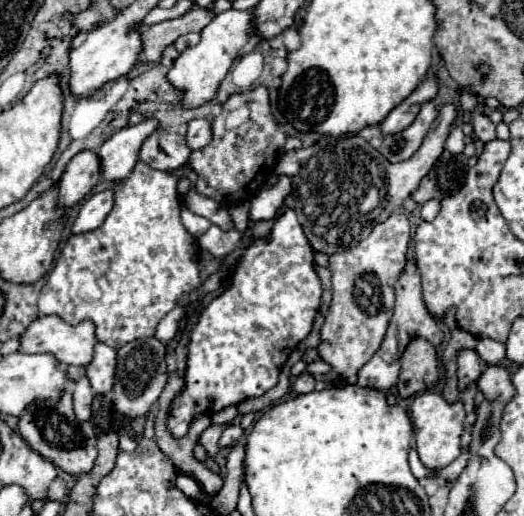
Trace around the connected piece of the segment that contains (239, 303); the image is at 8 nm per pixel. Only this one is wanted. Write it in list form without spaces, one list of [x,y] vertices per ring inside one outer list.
[[[284,210],[278,214],[274,218],[272,230],[264,238],[250,240],[248,248],[232,266],[228,280],[228,288],[200,312],[198,322],[190,330],[184,390],[174,396],[168,416],[168,430],[174,438],[184,438],[190,422],[196,416],[212,416],[226,406],[240,404],[246,398],[262,396],[266,390],[274,388],[290,352],[312,330],[314,316],[318,314],[322,302],[322,284],[316,274],[314,250],[310,248],[310,242],[304,236],[294,210]]]

